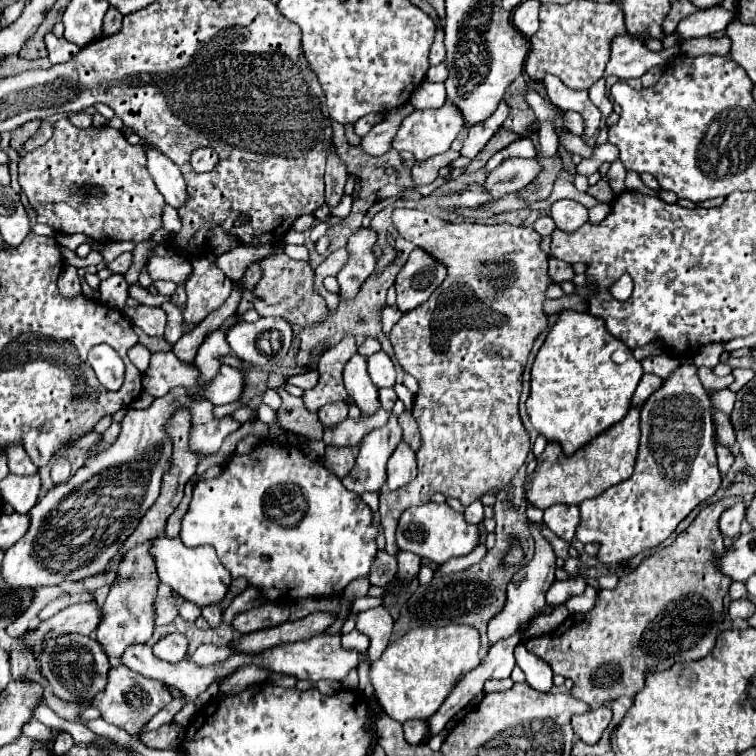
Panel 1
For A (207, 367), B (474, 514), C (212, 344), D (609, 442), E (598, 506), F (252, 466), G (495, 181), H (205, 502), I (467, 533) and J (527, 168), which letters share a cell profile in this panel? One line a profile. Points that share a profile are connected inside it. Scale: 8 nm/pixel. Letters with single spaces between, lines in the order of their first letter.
A C
B
D
E
F H
G J
I

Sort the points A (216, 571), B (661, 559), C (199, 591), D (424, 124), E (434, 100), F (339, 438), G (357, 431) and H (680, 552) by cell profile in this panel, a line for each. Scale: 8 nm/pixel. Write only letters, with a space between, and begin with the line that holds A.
A C
B H
D
E
F G

